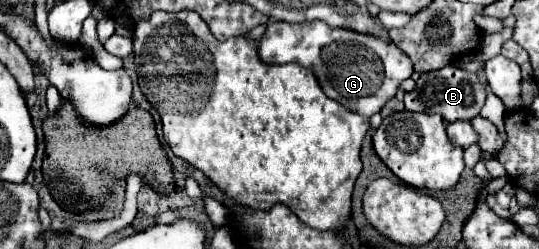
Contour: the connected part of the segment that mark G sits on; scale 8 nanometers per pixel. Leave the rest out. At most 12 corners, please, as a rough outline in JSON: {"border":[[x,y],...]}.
{"border":[[323,21],[269,23],[265,63],[327,97],[379,113],[413,73],[391,41]]}

